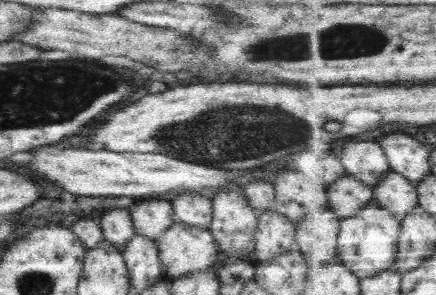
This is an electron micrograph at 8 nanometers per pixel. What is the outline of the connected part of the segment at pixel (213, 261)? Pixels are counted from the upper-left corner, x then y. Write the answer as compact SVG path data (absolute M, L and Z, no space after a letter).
M173 221L173 225L168 227L156 240L159 259L163 274L170 279L180 278L185 274L198 272L200 270L215 269L221 259L220 250L209 230L182 224Z

